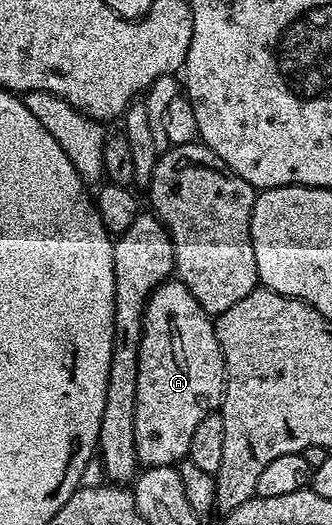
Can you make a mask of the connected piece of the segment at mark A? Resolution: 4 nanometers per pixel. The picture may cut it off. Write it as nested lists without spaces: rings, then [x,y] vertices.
[[[166,280],[145,303],[141,346],[137,350],[137,403],[135,404],[135,452],[142,467],[177,466],[188,455],[191,436],[206,416],[220,407],[225,392],[225,361],[215,322],[179,280]]]

